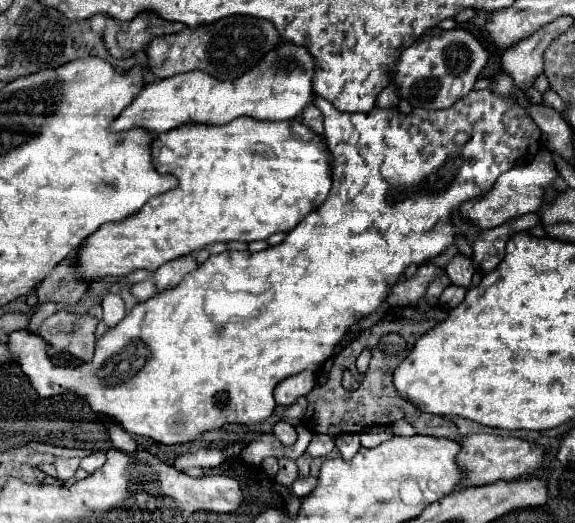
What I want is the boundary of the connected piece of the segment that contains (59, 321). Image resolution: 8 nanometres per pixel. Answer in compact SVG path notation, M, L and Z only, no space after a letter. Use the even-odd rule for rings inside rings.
M56 311L52 317L48 317L42 327L40 335L52 345L52 353L68 351L70 355L90 361L94 353L94 331L96 331L96 319L90 315L78 315L70 311Z

